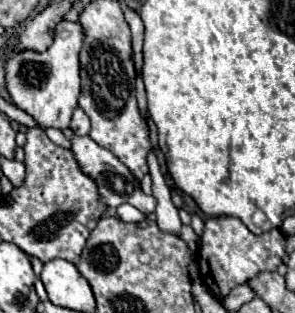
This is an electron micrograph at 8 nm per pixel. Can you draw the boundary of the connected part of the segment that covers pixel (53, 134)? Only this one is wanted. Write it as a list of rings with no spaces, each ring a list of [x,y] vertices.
[[[46,128],[44,129],[44,131],[48,136],[48,138],[53,143],[55,143],[58,146],[70,149],[70,146],[71,146],[70,141],[66,139],[66,137],[64,136],[61,130],[55,129],[55,128]]]

